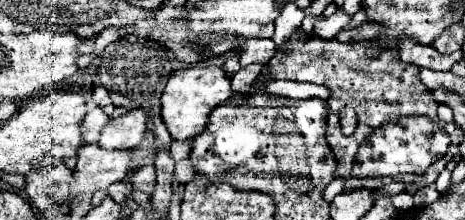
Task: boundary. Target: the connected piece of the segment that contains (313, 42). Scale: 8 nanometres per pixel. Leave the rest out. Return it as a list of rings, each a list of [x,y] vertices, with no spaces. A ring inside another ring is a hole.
[[[300,28],[294,30],[286,46],[282,50],[276,48],[276,54],[268,62],[270,72],[282,80],[296,80],[296,82],[314,82],[324,84],[332,90],[328,100],[328,132],[326,138],[338,158],[336,178],[346,178],[346,188],[356,188],[356,178],[350,178],[350,168],[354,166],[354,154],[358,152],[360,144],[386,120],[398,120],[404,116],[428,116],[433,122],[438,122],[436,108],[438,102],[430,98],[430,90],[420,82],[418,68],[406,66],[398,58],[398,50],[382,50],[378,58],[366,58],[366,46],[362,42],[338,42],[336,38],[324,40],[314,34],[306,34]],[[350,104],[356,110],[358,126],[356,132],[344,136],[338,132],[340,118],[338,112]]]

